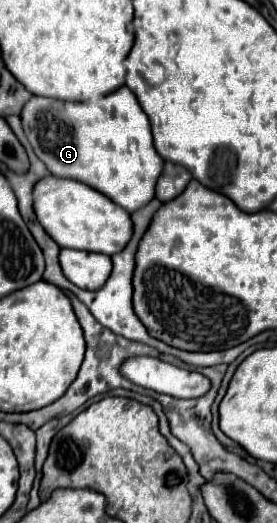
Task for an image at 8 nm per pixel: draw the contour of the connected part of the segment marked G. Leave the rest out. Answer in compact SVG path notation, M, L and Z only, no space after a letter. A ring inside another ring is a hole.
M124 85L112 91L110 95L98 99L86 99L84 103L50 99L50 97L30 97L30 101L20 111L22 129L36 153L36 157L48 167L56 177L68 177L82 181L96 191L110 197L128 213L144 207L154 197L154 187L158 175L162 173L162 157L154 151L150 121L142 107L138 105L134 93Z

